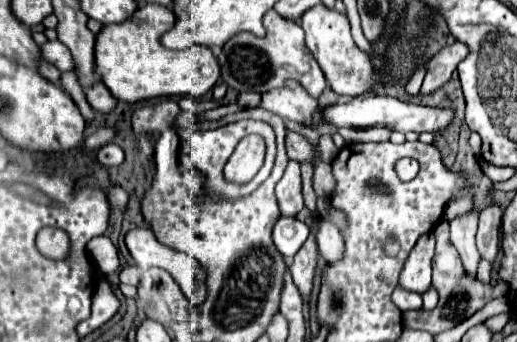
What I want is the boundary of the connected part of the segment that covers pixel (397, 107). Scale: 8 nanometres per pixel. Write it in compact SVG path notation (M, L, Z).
M377 95L377 97L355 97L347 103L337 103L333 107L325 107L323 111L317 111L313 115L313 121L319 123L321 119L337 125L337 127L387 127L399 133L423 133L433 131L439 133L447 129L455 119L455 109L443 109L443 107L423 107L413 101L401 101L389 95Z

